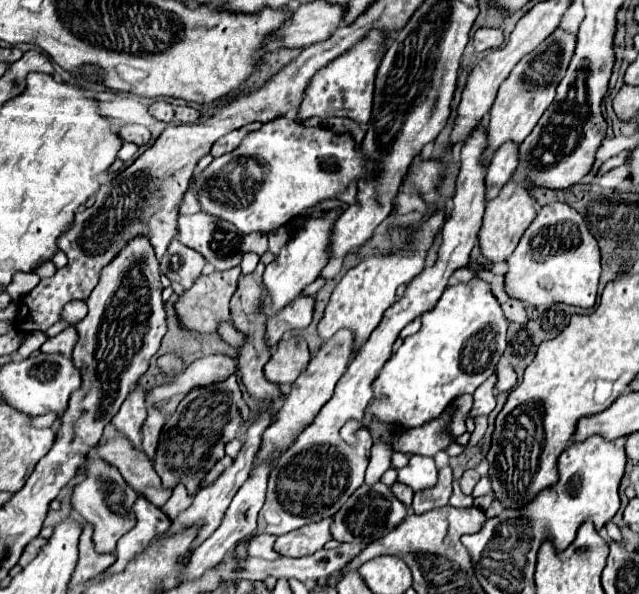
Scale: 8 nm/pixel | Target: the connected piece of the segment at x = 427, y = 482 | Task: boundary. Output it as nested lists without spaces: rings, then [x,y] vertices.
[[[411,455],[409,463],[399,469],[399,481],[409,485],[413,491],[423,491],[427,487],[433,487],[437,483],[439,471],[433,461],[433,457],[425,455]]]

